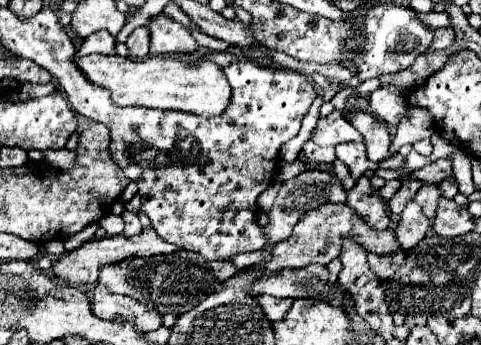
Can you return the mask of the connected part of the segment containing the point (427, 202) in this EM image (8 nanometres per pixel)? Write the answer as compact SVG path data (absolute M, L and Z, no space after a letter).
M425 184L425 186L419 188L415 200L419 202L419 206L423 206L423 212L433 220L435 214L437 214L437 204L439 204L439 198L441 198L441 196L443 196L443 194L441 194L439 186L435 186L435 184Z

